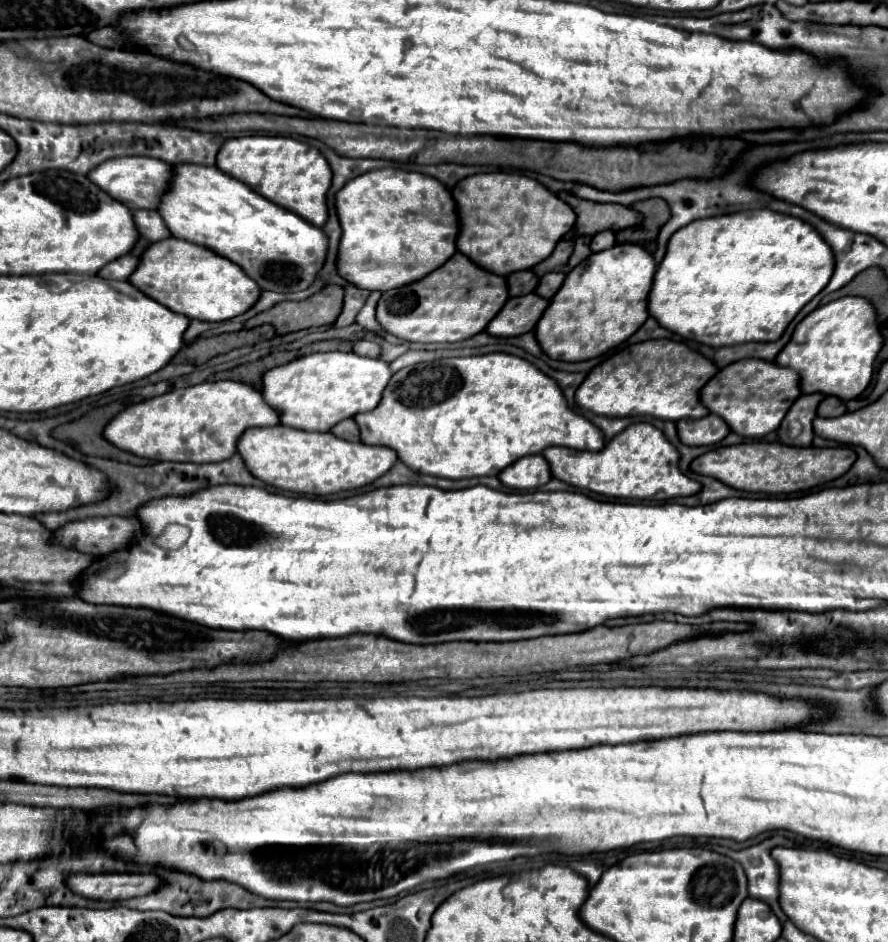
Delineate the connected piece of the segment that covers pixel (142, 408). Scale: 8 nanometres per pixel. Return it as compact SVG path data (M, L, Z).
M214 381L174 389L126 407L104 427L104 439L118 449L152 461L214 463L236 453L236 441L244 429L278 423L278 413L268 407L260 393L250 385Z

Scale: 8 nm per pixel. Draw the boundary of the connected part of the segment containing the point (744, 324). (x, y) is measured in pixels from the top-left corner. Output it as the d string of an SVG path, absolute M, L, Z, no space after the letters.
M770 209L740 211L692 221L670 237L648 295L648 313L664 329L710 347L776 341L796 313L826 287L830 277L832 251L808 223Z

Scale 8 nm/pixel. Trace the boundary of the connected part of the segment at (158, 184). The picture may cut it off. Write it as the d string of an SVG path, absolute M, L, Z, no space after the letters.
M120 157L120 159L106 159L100 163L100 167L94 167L88 177L92 183L98 183L98 187L114 197L116 201L124 203L128 209L156 209L160 195L168 187L168 177L172 175L172 165L152 159L152 157Z

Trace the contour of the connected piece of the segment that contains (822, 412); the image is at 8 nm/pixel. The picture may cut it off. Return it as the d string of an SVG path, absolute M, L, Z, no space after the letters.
M824 397L822 403L818 405L818 415L820 417L838 417L846 411L846 405L838 397Z

